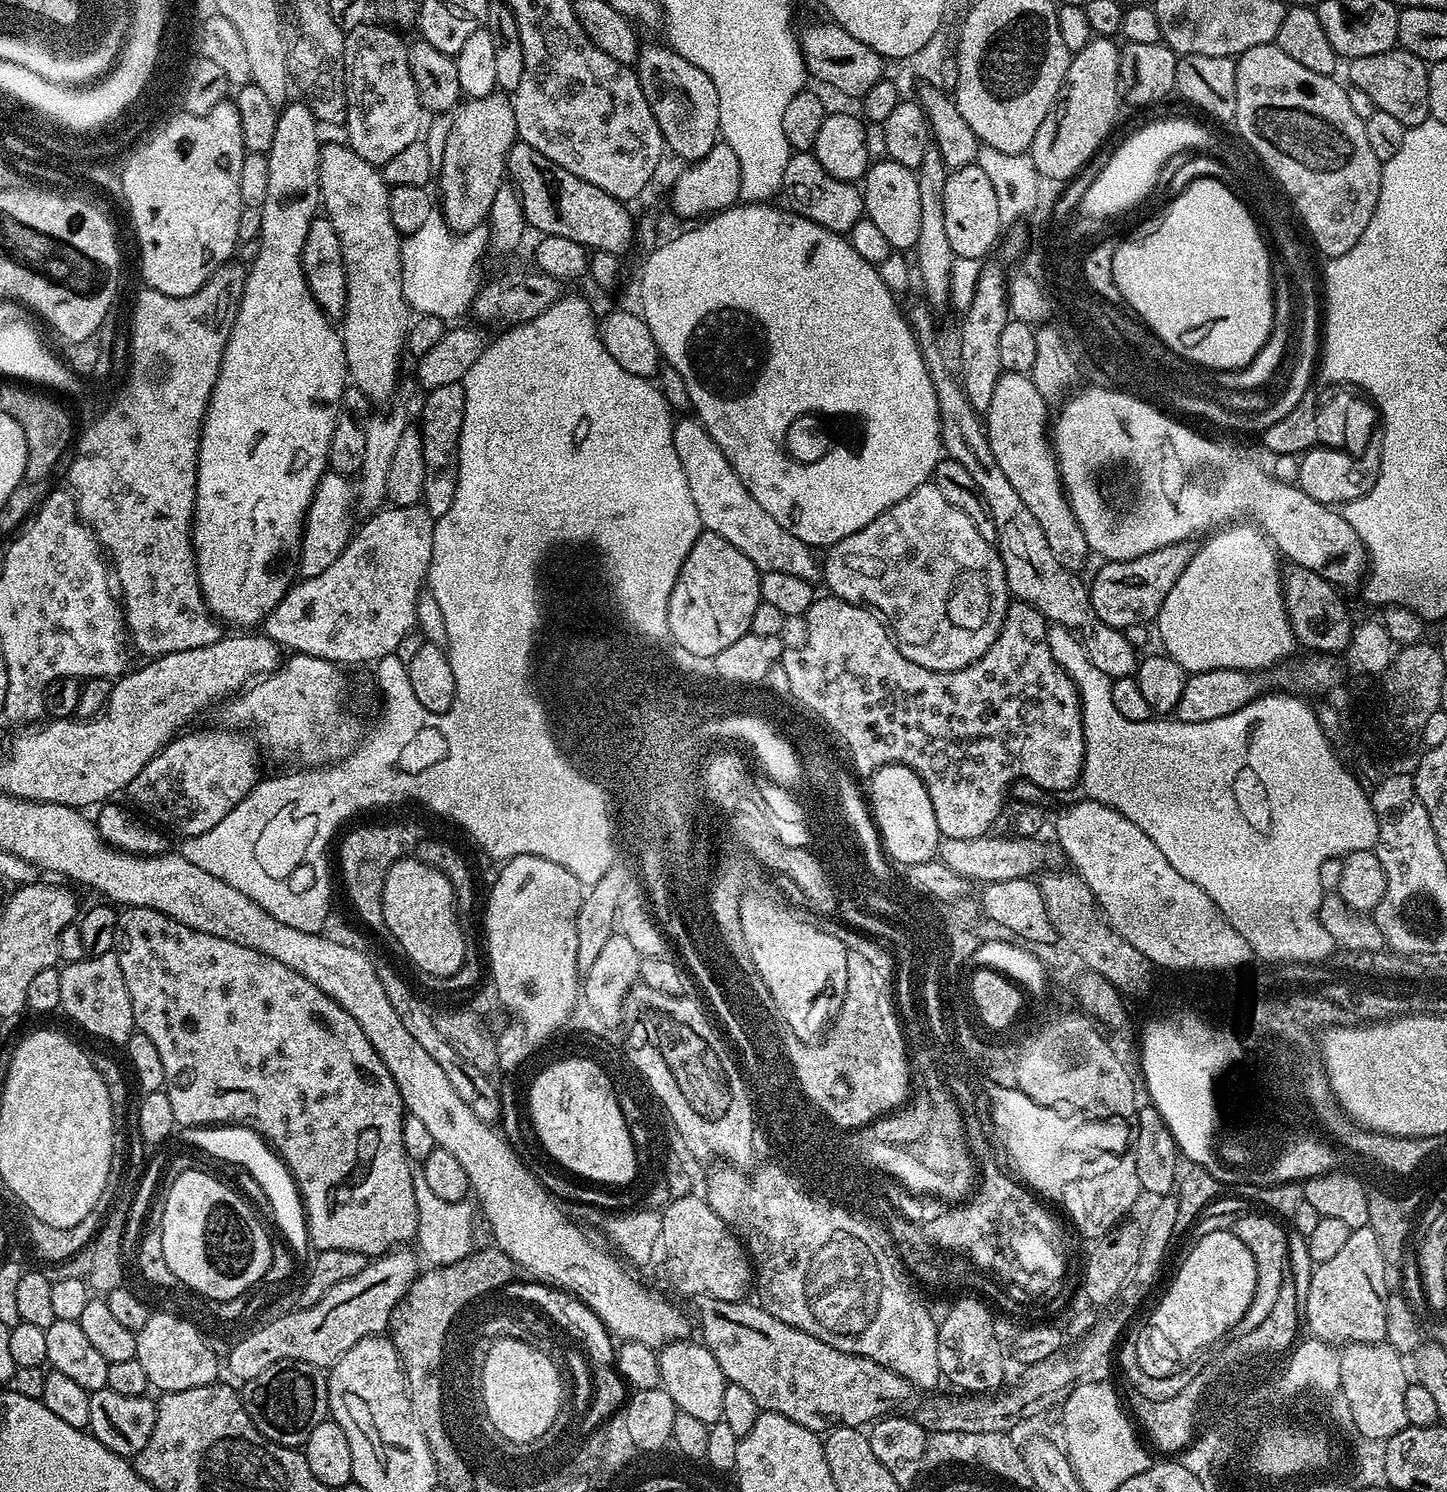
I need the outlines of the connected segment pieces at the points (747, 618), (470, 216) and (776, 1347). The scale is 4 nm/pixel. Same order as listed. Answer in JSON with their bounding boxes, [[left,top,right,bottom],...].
[[668,532,760,656],[438,90,518,234],[695,1296,914,1434]]

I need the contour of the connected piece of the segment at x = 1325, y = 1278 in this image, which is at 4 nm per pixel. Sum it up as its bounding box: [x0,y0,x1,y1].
[1302,1228,1390,1338]

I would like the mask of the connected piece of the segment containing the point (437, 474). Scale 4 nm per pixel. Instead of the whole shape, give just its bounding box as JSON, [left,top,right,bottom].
[418,383,466,518]

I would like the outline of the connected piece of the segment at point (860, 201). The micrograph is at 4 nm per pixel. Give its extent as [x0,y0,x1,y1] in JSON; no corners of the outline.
[782,151,865,234]

